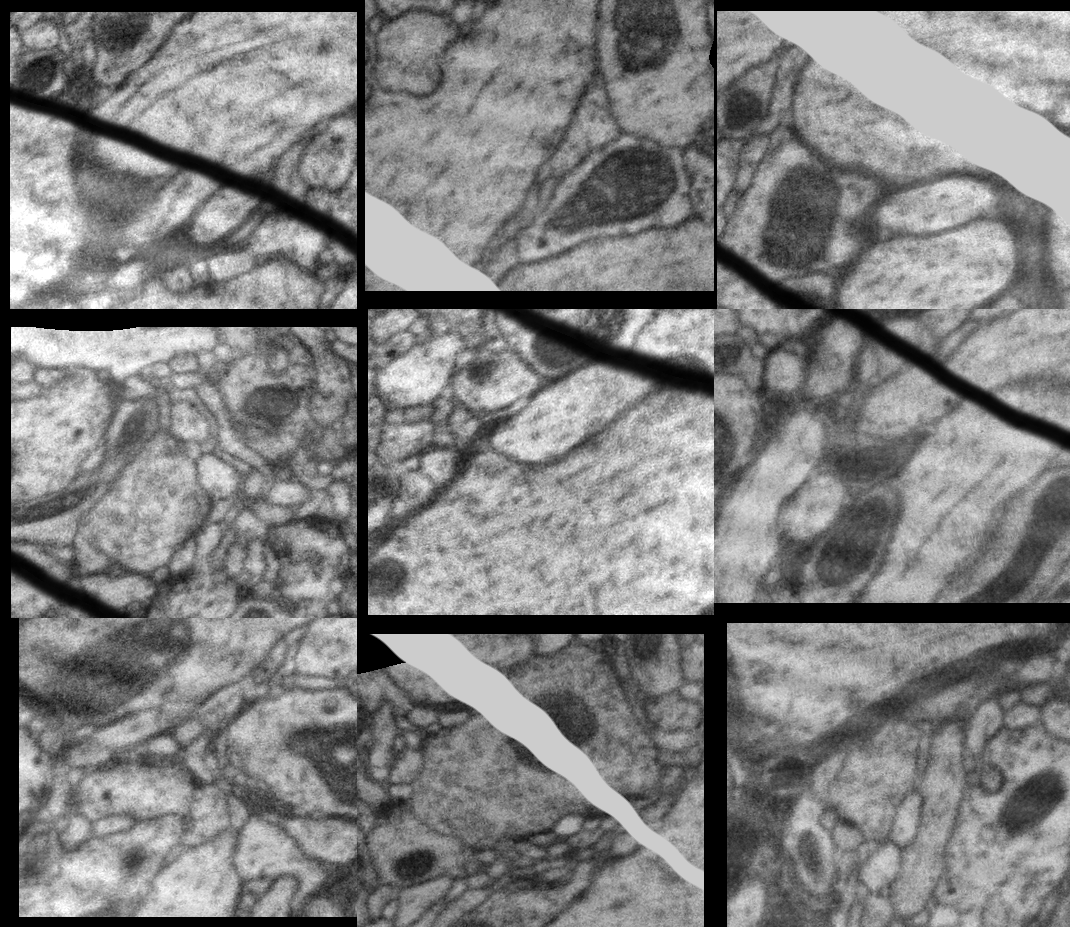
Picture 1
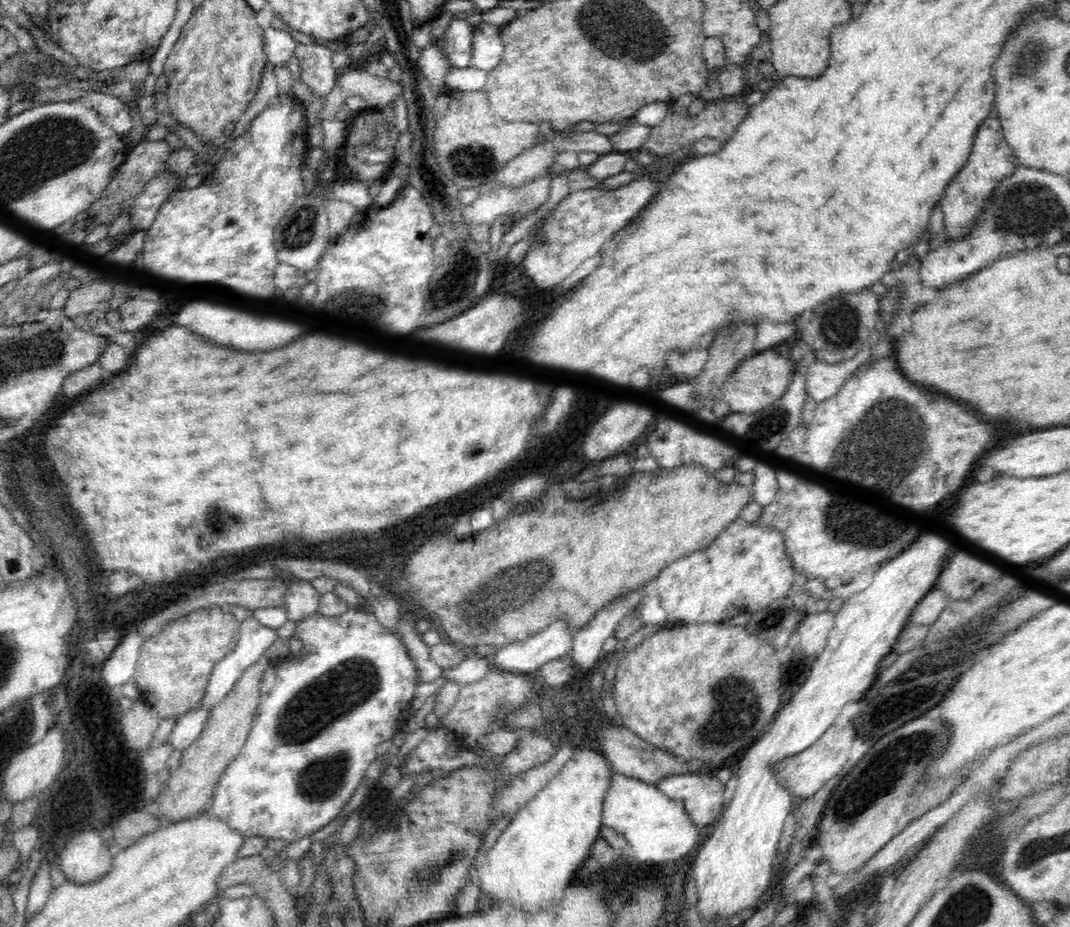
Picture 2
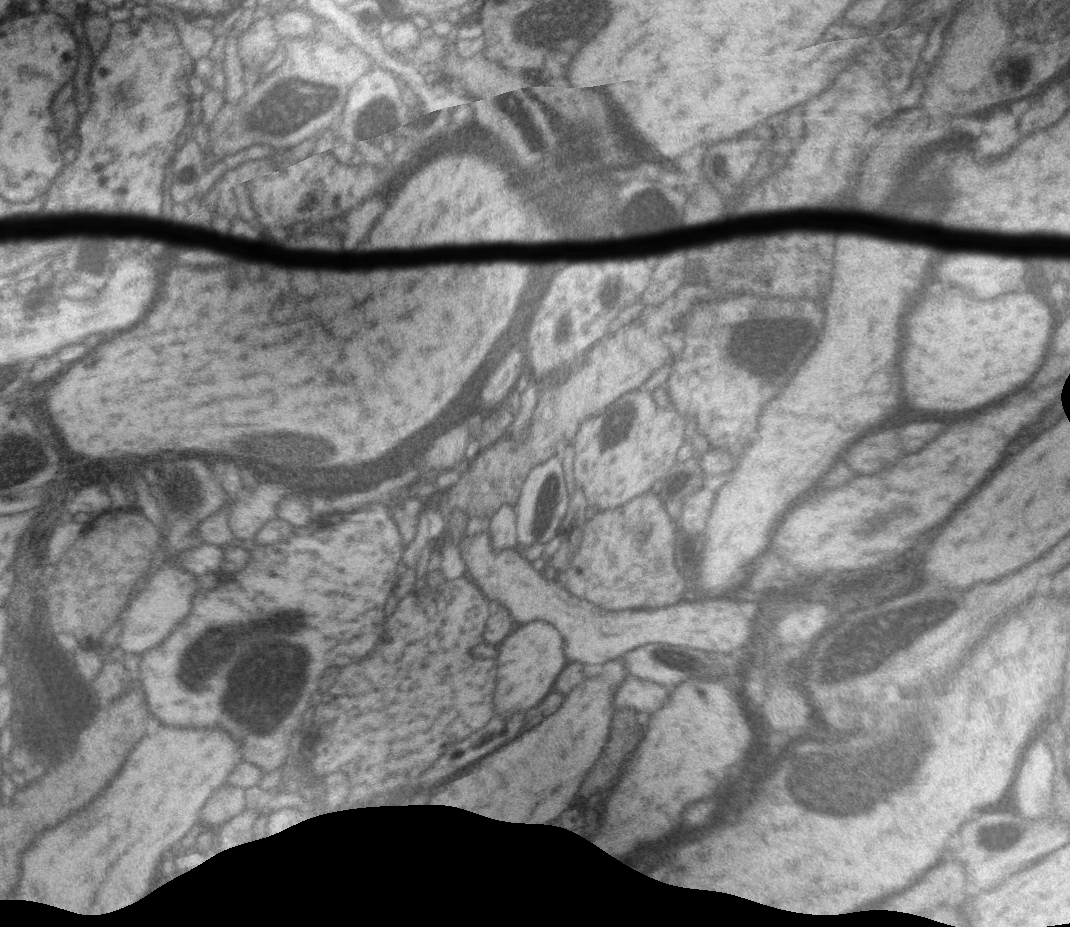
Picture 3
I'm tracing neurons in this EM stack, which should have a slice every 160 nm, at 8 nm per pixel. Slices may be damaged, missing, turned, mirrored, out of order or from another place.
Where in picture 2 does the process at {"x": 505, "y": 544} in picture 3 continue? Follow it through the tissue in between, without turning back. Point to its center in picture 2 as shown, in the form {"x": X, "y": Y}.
{"x": 557, "y": 641}

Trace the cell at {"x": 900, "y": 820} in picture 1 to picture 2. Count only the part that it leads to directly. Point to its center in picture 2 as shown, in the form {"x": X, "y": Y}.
{"x": 254, "y": 639}

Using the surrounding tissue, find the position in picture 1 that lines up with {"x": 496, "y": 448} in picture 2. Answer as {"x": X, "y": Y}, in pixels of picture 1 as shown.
{"x": 95, "y": 241}

